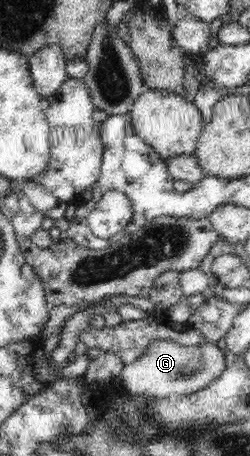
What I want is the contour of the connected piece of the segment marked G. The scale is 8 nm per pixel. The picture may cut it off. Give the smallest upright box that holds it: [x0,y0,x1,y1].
[118,341,226,398]

